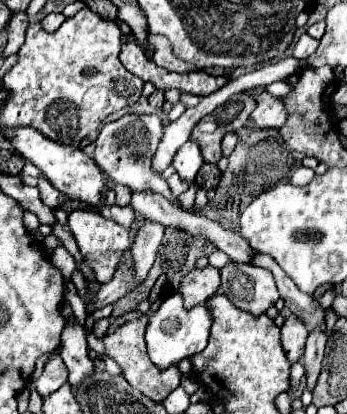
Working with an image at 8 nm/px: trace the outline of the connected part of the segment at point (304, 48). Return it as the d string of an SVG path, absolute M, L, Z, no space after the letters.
M305 33L305 35L301 35L299 41L295 43L293 57L295 57L295 59L307 59L309 55L313 55L313 53L317 51L317 47L319 47L319 41L313 39L313 37L309 37L309 35Z

